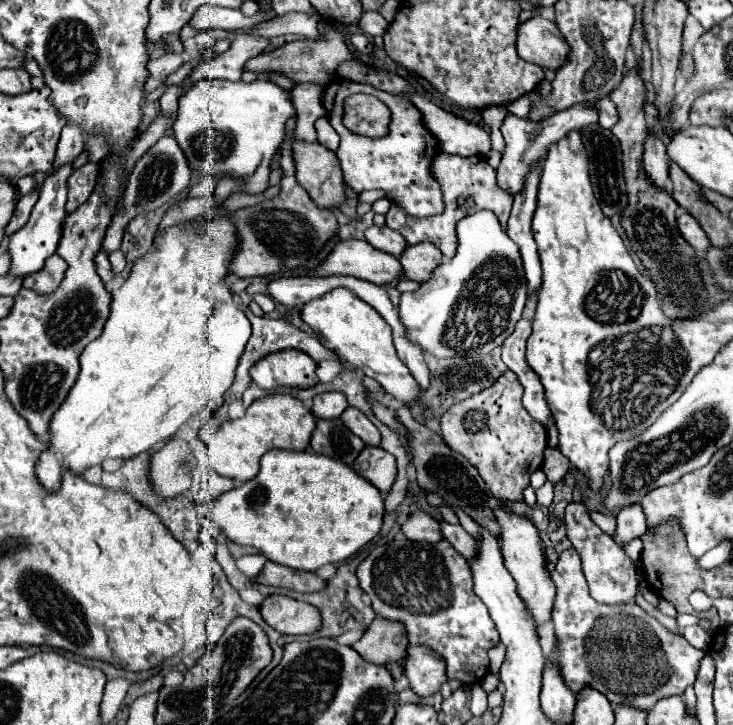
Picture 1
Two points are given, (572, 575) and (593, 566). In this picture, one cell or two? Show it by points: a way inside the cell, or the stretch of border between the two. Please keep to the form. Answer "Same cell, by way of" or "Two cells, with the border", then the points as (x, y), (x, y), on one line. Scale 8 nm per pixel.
Two cells, with the border (572, 547), (580, 555), (581, 569), (589, 586), (589, 593), (594, 600), (609, 605), (633, 601)

